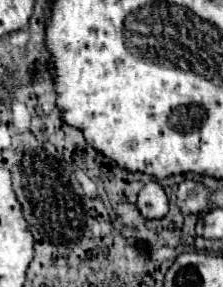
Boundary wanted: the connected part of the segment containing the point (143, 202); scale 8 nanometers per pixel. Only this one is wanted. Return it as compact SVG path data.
M147 182L141 188L137 208L145 218L163 218L167 214L167 194L159 182Z

